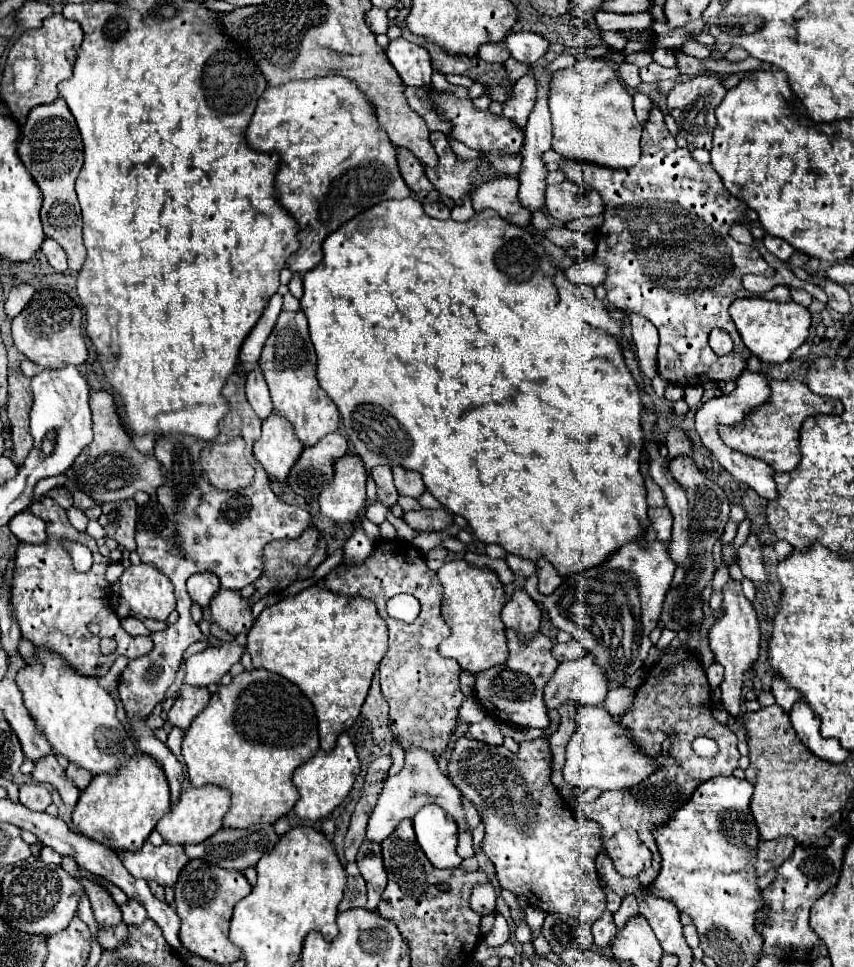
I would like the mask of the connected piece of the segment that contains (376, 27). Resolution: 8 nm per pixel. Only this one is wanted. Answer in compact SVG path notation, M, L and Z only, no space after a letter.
M372 8L372 10L366 14L366 24L370 26L370 30L372 30L374 34L386 34L386 30L388 30L386 12L384 12L384 10L378 10L378 8Z

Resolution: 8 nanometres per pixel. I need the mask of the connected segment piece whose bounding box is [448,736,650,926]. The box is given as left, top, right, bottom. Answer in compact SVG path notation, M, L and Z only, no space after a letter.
M464 736L456 742L456 748L452 750L452 760L448 764L450 772L448 778L466 798L470 798L478 806L476 810L486 826L482 850L492 860L500 886L508 888L516 896L524 896L532 908L540 908L544 912L568 914L592 926L606 910L606 894L598 884L598 874L594 864L596 856L602 850L606 850L620 876L638 876L642 870L650 868L650 850L630 828L616 832L612 838L604 838L600 826L594 820L586 818L582 812L576 814L574 808L560 796L556 786L550 782L550 772L552 772L550 766L552 766L552 752L546 736L520 744L518 754L512 754L504 746L490 748L490 744L482 744L478 740L470 740Z

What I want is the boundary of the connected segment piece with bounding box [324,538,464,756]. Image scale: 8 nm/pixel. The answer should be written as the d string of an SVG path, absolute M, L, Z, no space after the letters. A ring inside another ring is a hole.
M378 538L372 554L362 564L340 564L324 582L336 594L370 598L378 606L378 614L388 622L390 632L390 648L378 670L382 696L390 706L392 736L404 750L422 748L434 756L442 756L456 730L458 710L464 702L458 686L462 668L456 660L448 660L438 652L438 644L450 634L450 628L442 618L442 584L438 584L436 572L426 566L424 554L404 540ZM402 592L418 598L422 606L414 624L394 620L386 612L386 602Z

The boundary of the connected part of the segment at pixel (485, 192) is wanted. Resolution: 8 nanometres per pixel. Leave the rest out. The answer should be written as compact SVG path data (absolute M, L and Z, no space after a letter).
M476 172L474 180L478 182L478 188L474 190L474 194L470 194L470 198L472 198L476 212L492 208L506 222L520 226L520 228L532 222L532 214L526 208L522 208L518 200L518 180L516 178L508 176L508 178L496 178L492 182L486 182Z

